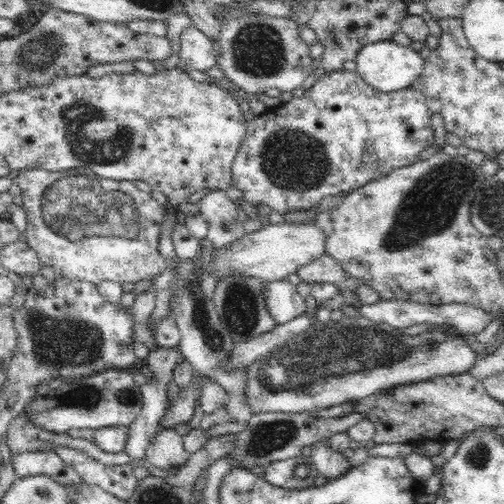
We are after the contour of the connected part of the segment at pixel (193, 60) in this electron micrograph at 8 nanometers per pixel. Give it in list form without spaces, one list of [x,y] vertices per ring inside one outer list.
[[[193,24],[182,31],[179,41],[179,55],[184,68],[209,73],[217,67],[216,53],[212,49],[213,42]]]

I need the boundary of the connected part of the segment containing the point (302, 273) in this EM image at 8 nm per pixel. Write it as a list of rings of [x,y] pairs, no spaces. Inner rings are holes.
[[[324,252],[312,262],[300,266],[297,278],[304,282],[312,283],[330,283],[334,285],[342,285],[343,281],[348,277],[344,267],[332,257],[332,255]]]

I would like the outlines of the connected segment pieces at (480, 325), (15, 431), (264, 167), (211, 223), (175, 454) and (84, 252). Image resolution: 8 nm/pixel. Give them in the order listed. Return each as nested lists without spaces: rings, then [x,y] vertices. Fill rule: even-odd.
[[[379,299],[373,304],[361,304],[355,308],[359,316],[367,318],[372,322],[385,323],[392,328],[403,329],[421,324],[444,325],[450,324],[460,332],[463,337],[466,335],[478,334],[492,320],[491,316],[474,306],[452,303],[445,305],[431,305],[422,302],[408,301],[404,299]]]
[[[22,412],[8,428],[5,444],[11,456],[18,456],[24,452],[44,452],[44,450],[56,451],[58,446],[84,450],[89,456],[102,462],[105,466],[124,466],[132,459],[126,452],[104,452],[98,444],[89,442],[87,439],[73,437],[67,432],[54,433],[40,430],[35,426],[30,426],[28,415]]]
[[[346,69],[337,71],[325,71],[319,78],[316,78],[314,84],[305,90],[303,97],[293,97],[290,102],[281,103],[275,107],[269,107],[267,111],[259,114],[246,122],[247,138],[240,146],[236,158],[232,163],[232,186],[240,188],[244,192],[244,197],[248,202],[258,205],[268,204],[271,210],[284,214],[294,210],[308,210],[315,206],[326,196],[338,196],[344,193],[356,190],[371,180],[379,179],[382,176],[390,174],[396,168],[402,168],[416,162],[420,158],[420,152],[424,152],[429,146],[436,144],[436,135],[430,123],[430,117],[433,115],[426,106],[428,97],[422,92],[410,86],[394,92],[378,92],[371,86],[368,86],[355,72]]]
[[[208,189],[197,202],[198,212],[208,221],[207,238],[212,242],[214,248],[225,247],[246,234],[244,223],[238,220],[238,206],[234,204],[226,192],[220,189]]]
[[[164,427],[146,446],[144,459],[156,468],[184,465],[190,454],[184,449],[182,437],[173,428]]]
[[[73,168],[63,171],[48,171],[46,169],[24,169],[14,174],[15,179],[19,187],[21,188],[21,198],[23,200],[24,212],[27,216],[27,229],[24,234],[27,238],[28,246],[36,252],[40,260],[45,266],[52,266],[56,276],[60,279],[67,280],[68,282],[74,282],[74,280],[81,280],[81,282],[89,282],[94,286],[97,286],[102,280],[108,280],[108,282],[118,282],[123,285],[127,282],[136,286],[138,282],[142,280],[152,280],[159,276],[166,270],[167,263],[160,253],[160,226],[162,226],[163,216],[165,214],[164,206],[158,204],[158,202],[148,192],[144,192],[136,186],[135,181],[128,180],[116,180],[104,178],[97,175],[96,172],[87,170],[85,168]]]

